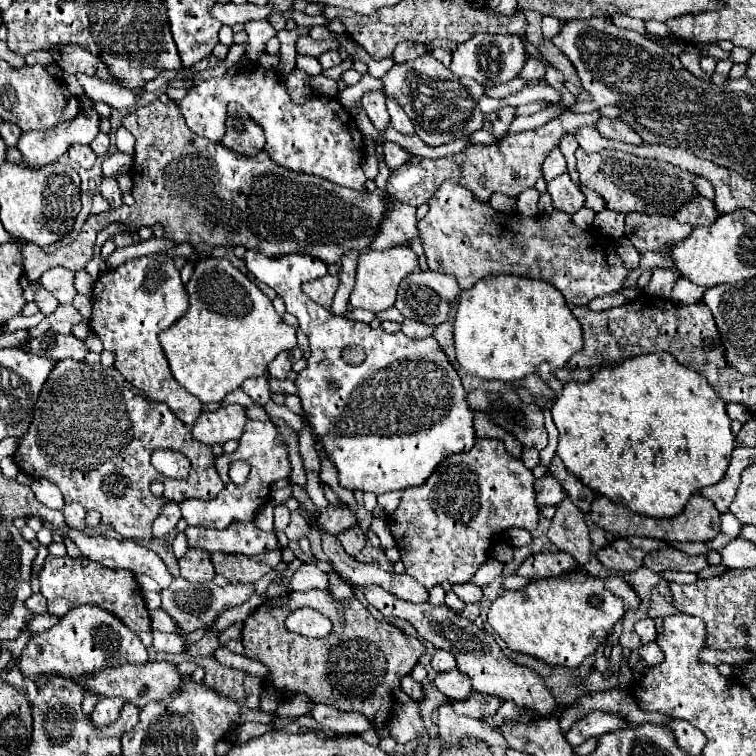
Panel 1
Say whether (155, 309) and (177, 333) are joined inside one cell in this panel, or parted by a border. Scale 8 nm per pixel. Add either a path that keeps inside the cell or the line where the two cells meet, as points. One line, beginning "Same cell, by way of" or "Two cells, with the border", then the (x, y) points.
Two cells, with the border (189, 305), (189, 309), (187, 309), (183, 317), (175, 321), (168, 329), (159, 333), (158, 338), (167, 359)

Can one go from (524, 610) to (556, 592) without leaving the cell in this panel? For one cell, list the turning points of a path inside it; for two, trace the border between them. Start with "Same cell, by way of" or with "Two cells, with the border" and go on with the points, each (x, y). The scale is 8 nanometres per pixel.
Same cell, by way of (553, 603)

